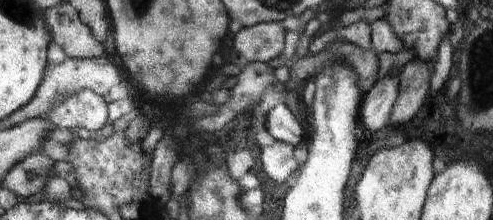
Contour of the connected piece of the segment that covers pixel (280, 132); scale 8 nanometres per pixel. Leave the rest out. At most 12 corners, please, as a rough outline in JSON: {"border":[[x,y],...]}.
{"border":[[285,103],[267,112],[265,129],[293,147],[302,140],[297,113]]}

